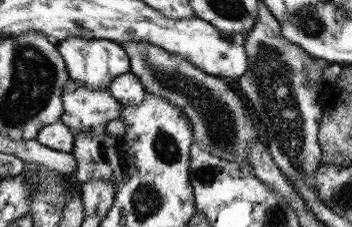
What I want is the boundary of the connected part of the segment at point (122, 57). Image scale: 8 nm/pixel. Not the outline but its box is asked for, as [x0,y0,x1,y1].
[57,37,130,89]

